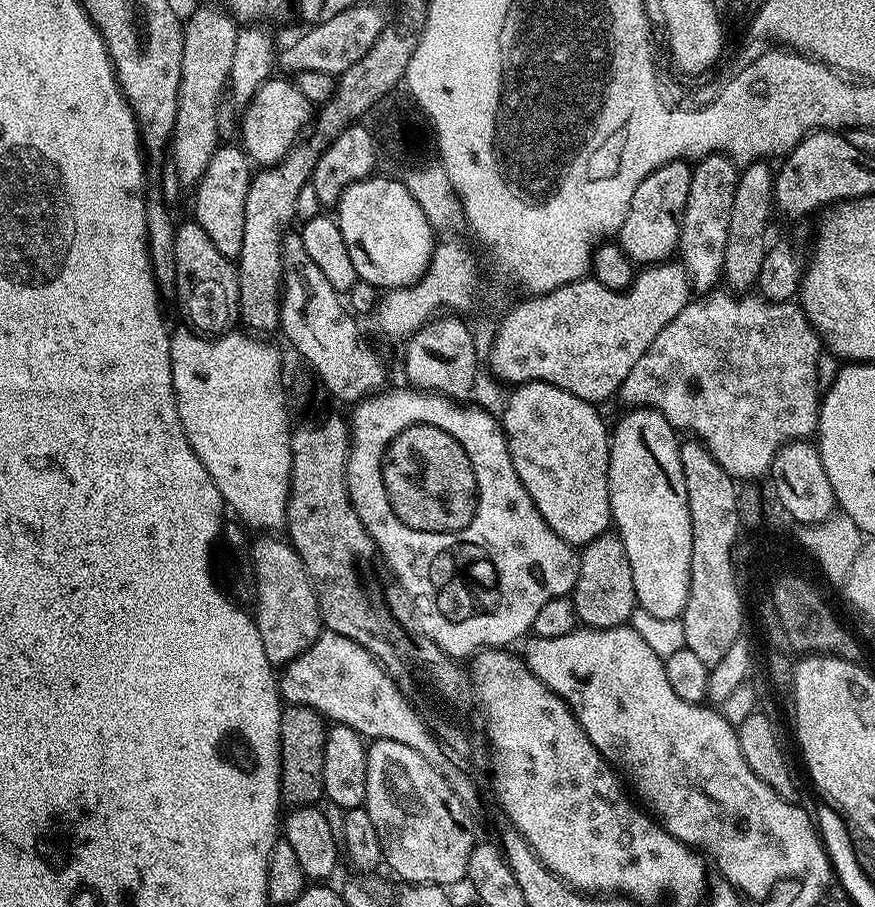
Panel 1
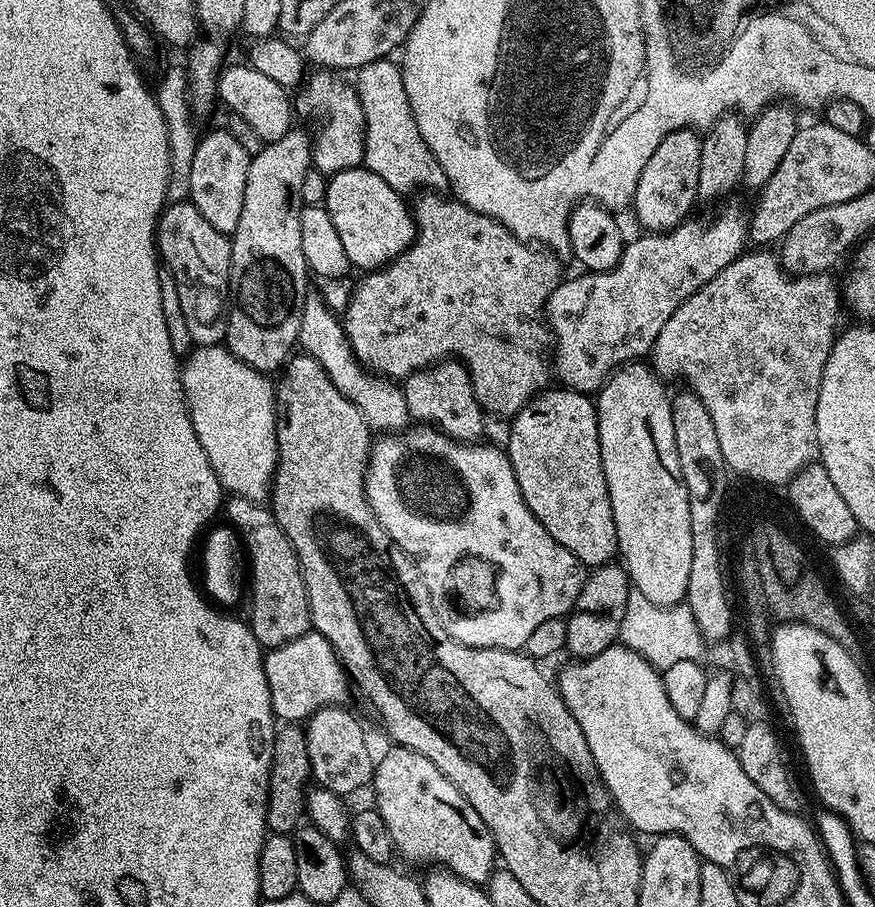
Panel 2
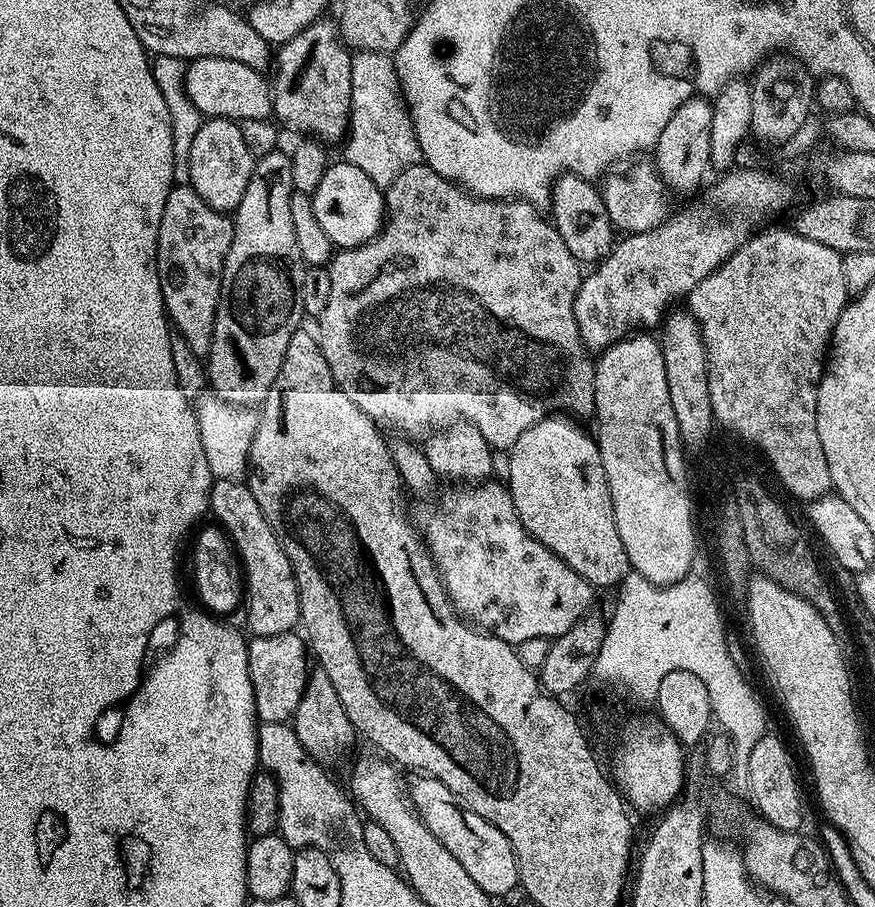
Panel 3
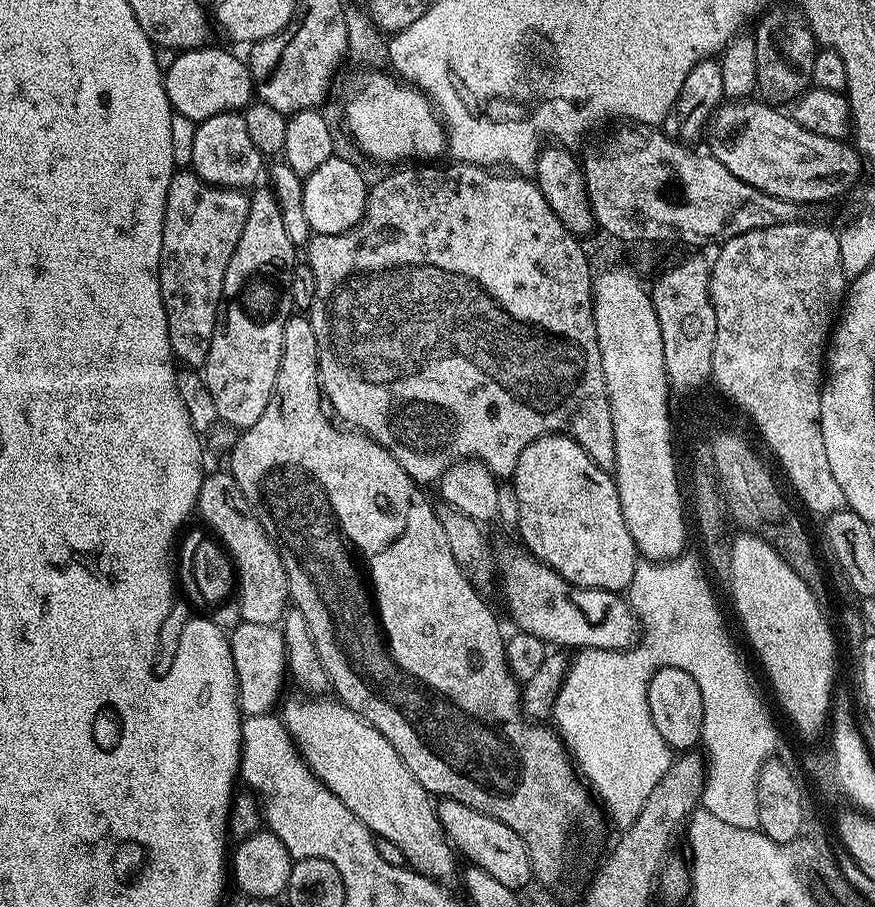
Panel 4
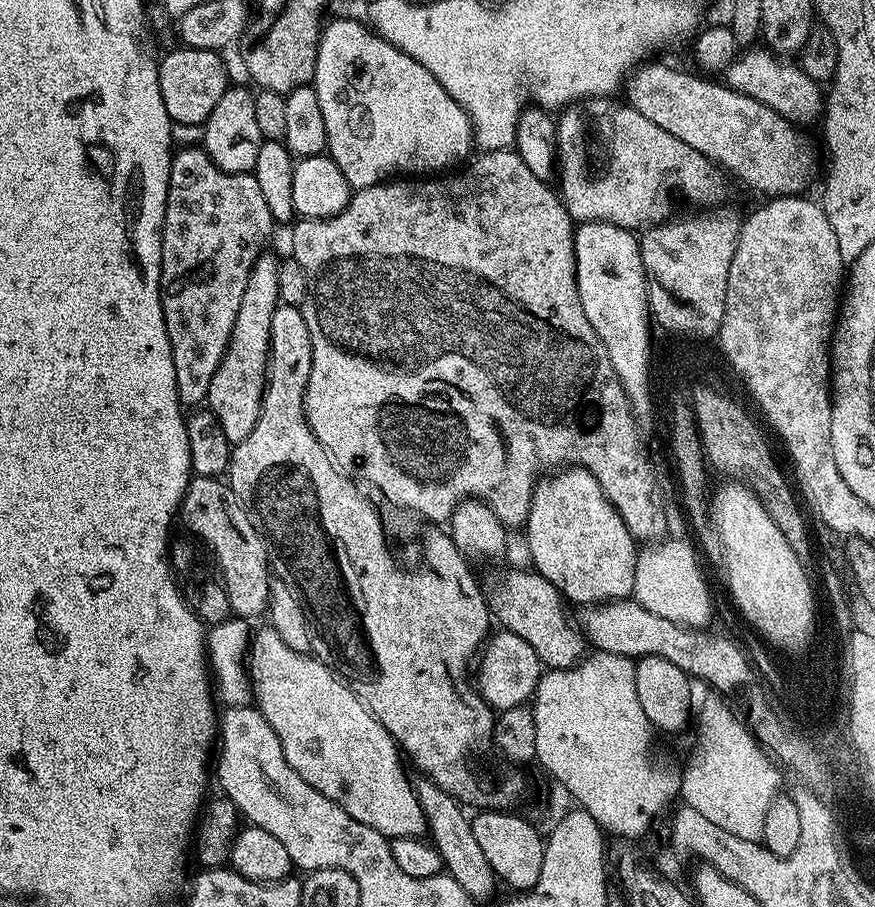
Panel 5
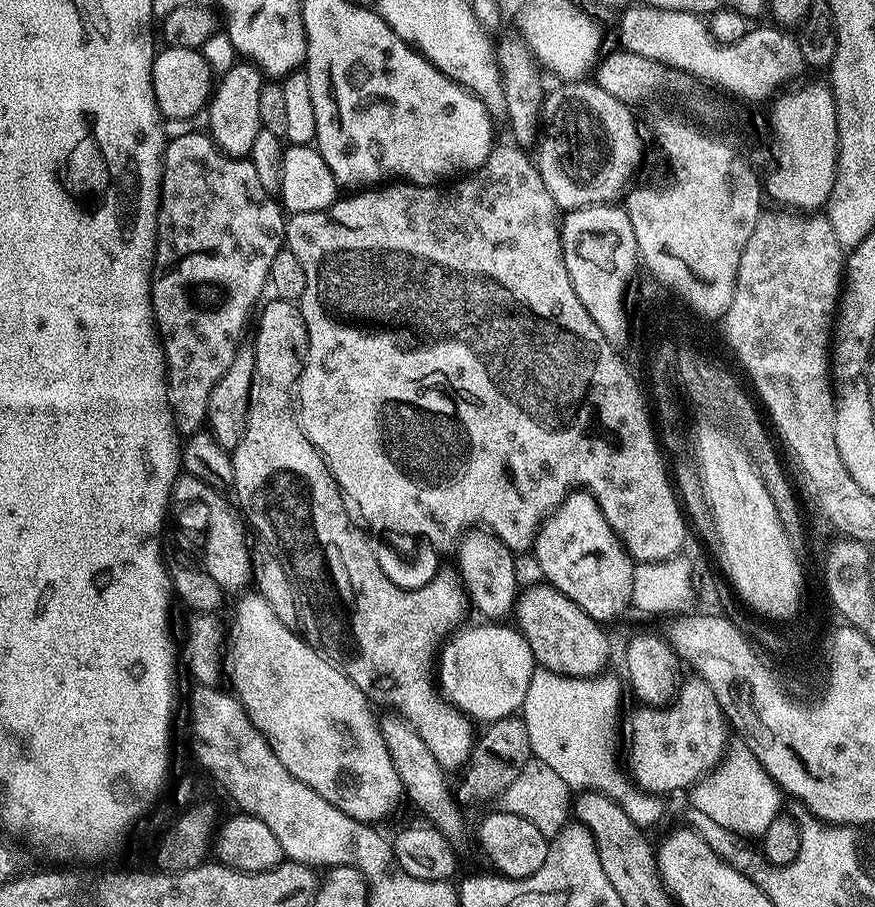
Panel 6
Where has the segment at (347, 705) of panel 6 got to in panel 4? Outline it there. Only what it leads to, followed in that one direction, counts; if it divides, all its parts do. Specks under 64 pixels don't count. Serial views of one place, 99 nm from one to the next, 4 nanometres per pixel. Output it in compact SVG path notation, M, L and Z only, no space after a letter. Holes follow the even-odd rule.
M304 698L308 700L288 700L282 704L282 719L290 738L296 743L296 749L300 757L310 766L310 770L319 780L328 787L330 794L346 806L346 810L353 812L361 822L367 826L373 836L394 842L398 850L402 850L407 865L413 872L421 872L423 876L429 876L431 880L448 882L448 879L456 872L456 858L458 852L444 832L442 822L436 813L436 804L433 797L406 770L406 762L398 758L398 750L370 726L354 710L340 703L335 698Z

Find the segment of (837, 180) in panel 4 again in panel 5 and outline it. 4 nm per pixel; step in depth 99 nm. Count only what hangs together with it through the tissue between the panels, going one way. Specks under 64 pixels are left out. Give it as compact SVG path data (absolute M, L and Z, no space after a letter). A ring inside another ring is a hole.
M644 62L627 77L627 103L638 114L650 118L657 126L662 126L666 134L674 134L686 146L698 150L707 160L719 166L725 173L733 172L744 184L749 184L756 192L765 192L765 197L794 196L803 193L804 187L816 176L816 152L812 144L803 136L801 129L792 121L779 116L770 106L750 98L738 90L728 87L727 83L715 84L715 79L695 76L668 64Z

